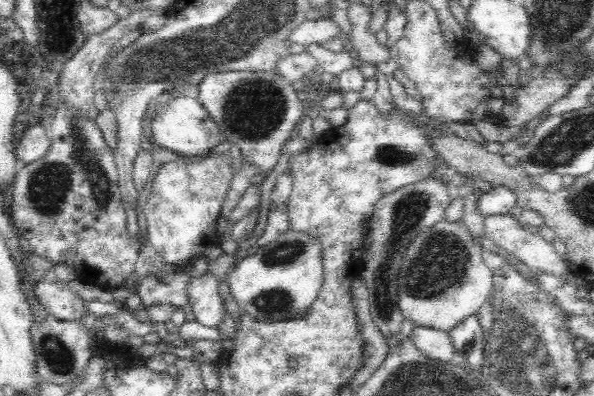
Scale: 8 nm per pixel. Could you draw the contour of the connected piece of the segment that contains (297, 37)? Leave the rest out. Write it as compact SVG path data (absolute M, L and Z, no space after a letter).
M332 17L330 18L322 18L316 20L303 21L296 29L293 29L288 36L288 44L303 44L303 46L307 46L310 44L318 44L321 45L324 42L327 42L329 39L335 37L336 35L341 34L343 38L343 42L346 47L351 45L351 41L348 41L345 38L345 35L340 32L339 27L335 24Z

